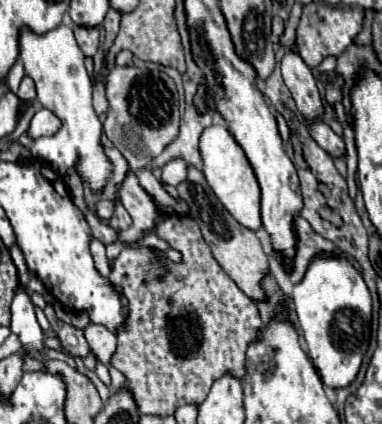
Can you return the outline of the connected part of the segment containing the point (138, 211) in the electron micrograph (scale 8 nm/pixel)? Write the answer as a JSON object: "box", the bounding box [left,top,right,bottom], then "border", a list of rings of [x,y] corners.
{"box":[119,175,157,243],"border":[[[127,175],[127,179],[123,181],[123,185],[119,189],[119,197],[133,219],[133,225],[129,229],[119,231],[119,241],[121,243],[135,241],[135,239],[143,237],[155,225],[157,205],[153,201],[153,197],[141,187],[137,175]]]}

